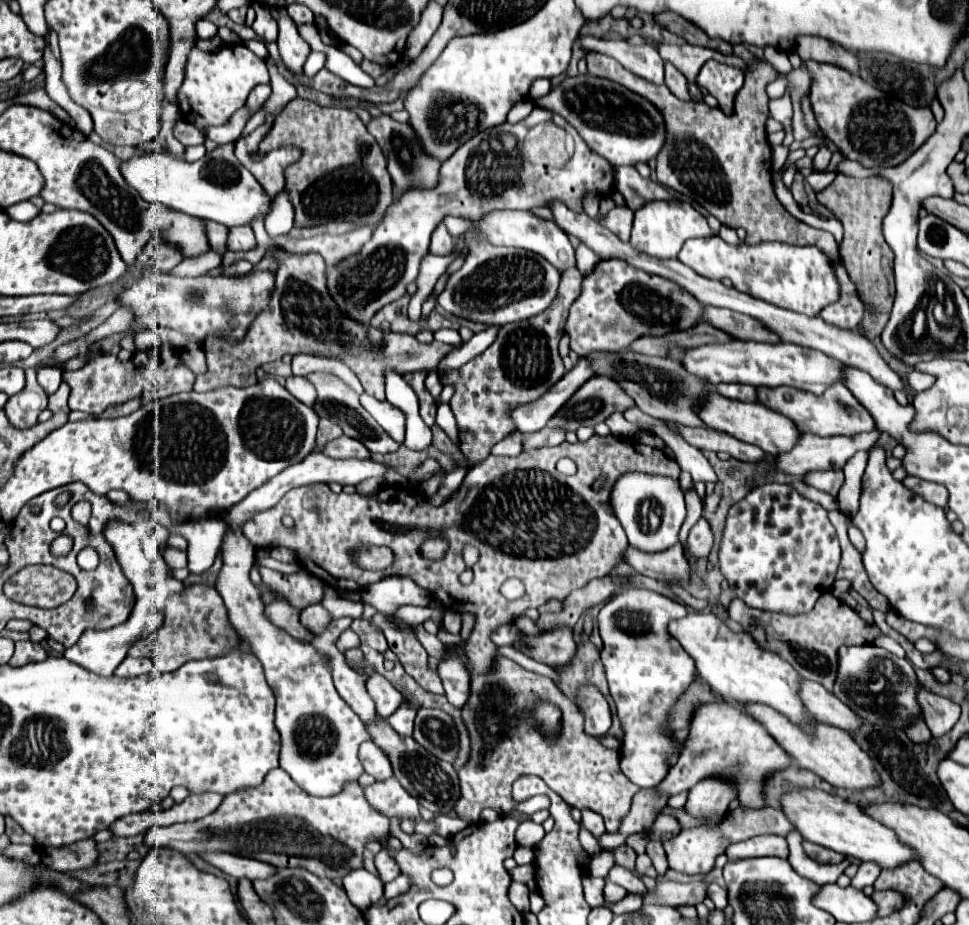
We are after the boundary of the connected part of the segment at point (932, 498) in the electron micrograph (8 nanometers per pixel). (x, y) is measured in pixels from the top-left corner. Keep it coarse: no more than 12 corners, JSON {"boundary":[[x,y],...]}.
{"boundary":[[907,476],[903,484],[927,502],[947,508],[941,484]]}

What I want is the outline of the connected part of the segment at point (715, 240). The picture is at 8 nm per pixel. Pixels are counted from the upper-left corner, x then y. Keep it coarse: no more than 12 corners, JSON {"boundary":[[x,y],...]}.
{"boundary":[[691,238],[679,260],[705,278],[807,316],[839,296],[815,246]]}

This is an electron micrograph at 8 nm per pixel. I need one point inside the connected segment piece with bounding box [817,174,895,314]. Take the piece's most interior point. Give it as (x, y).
(859, 205)

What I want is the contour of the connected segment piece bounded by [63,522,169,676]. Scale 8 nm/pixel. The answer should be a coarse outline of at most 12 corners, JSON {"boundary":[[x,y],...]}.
{"boundary":[[127,522],[105,538],[135,592],[125,624],[85,632],[65,658],[111,676],[133,642],[163,622],[167,566],[153,564]]}

